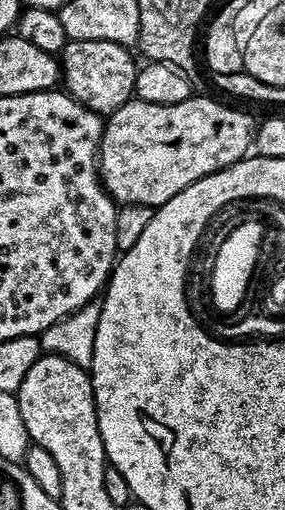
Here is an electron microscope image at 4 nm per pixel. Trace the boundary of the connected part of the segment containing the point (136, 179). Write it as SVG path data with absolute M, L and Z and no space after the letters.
M191 96L180 104L167 106L137 100L125 102L105 119L102 127L102 147L98 150L98 172L102 184L115 203L160 207L188 188L188 184L247 157L254 144L255 125L256 118L252 115L222 102L213 102L210 98Z

